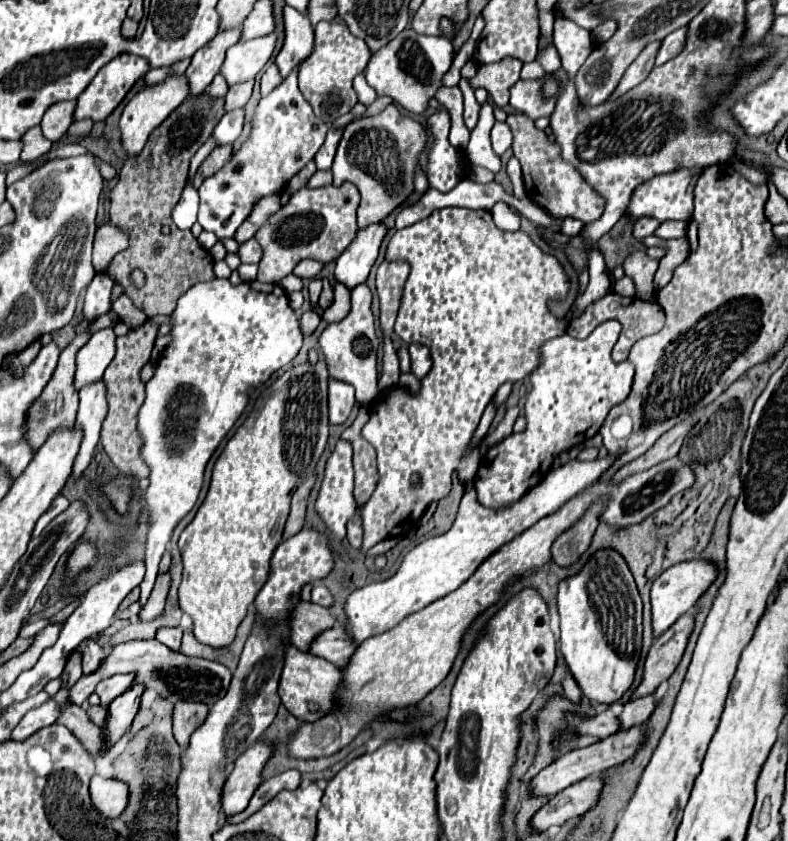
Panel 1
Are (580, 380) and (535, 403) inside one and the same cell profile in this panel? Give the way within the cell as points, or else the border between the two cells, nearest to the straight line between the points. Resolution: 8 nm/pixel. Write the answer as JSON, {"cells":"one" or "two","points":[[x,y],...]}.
{"cells":"one","points":[[556,381],[534,399]]}

